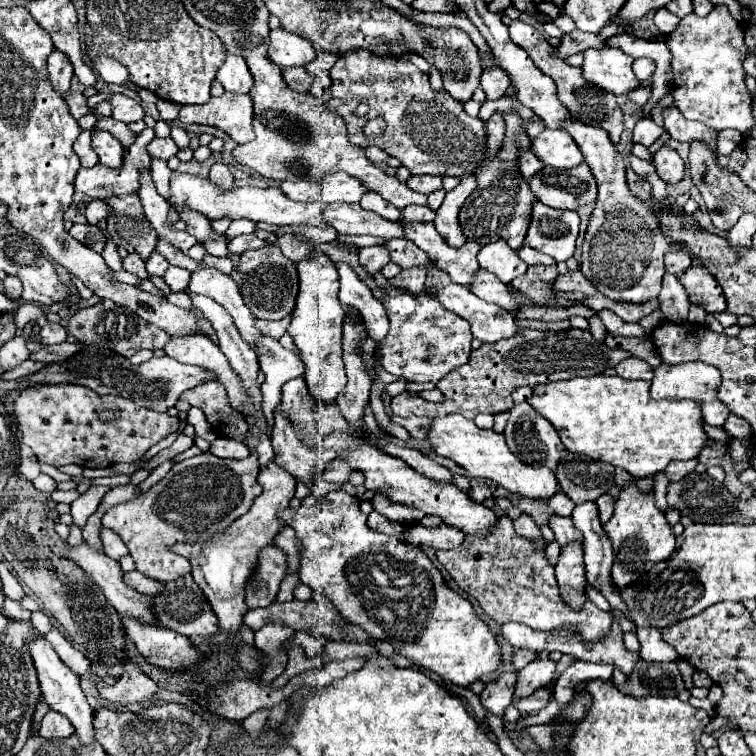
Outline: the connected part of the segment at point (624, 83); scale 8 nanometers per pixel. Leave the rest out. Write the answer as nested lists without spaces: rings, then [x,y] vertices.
[[[592,49],[584,51],[582,75],[604,91],[612,91],[614,95],[628,95],[640,87],[640,81],[632,71],[632,63],[634,57],[626,55],[620,49]]]

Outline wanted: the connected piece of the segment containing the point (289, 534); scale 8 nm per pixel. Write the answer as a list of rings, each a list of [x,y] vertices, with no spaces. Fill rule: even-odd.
[[[284,527],[284,531],[280,533],[280,537],[276,539],[274,545],[280,545],[280,549],[286,551],[288,559],[290,559],[290,565],[288,565],[288,573],[296,573],[298,567],[300,567],[300,541],[296,539],[296,531],[292,531],[290,527]]]

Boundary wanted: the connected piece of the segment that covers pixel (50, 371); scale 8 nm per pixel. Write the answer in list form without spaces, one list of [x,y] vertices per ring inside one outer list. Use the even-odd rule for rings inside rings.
[[[82,343],[82,349],[76,355],[72,355],[70,359],[66,359],[62,363],[44,365],[40,371],[36,371],[32,375],[20,377],[18,387],[14,391],[10,391],[10,397],[16,399],[24,389],[36,387],[36,385],[74,383],[74,385],[84,385],[100,395],[118,395],[118,397],[132,399],[136,405],[146,407],[146,409],[166,411],[168,407],[172,407],[178,401],[178,397],[186,389],[200,385],[204,379],[216,379],[216,375],[212,375],[210,371],[206,371],[202,367],[184,365],[172,357],[152,357],[150,361],[144,361],[140,365],[132,365],[126,357],[122,357],[114,351]]]

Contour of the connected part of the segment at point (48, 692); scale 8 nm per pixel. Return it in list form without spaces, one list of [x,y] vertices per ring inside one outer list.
[[[34,631],[34,641],[30,643],[30,653],[34,659],[34,667],[38,671],[38,681],[40,681],[44,701],[54,711],[58,711],[70,719],[70,723],[74,725],[74,731],[76,731],[74,735],[80,739],[82,745],[90,745],[94,741],[94,717],[92,717],[92,707],[88,705],[86,695],[80,689],[78,675],[60,661],[60,657],[52,651],[52,647],[48,647],[48,643],[44,643],[44,639],[40,637],[38,631]]]

